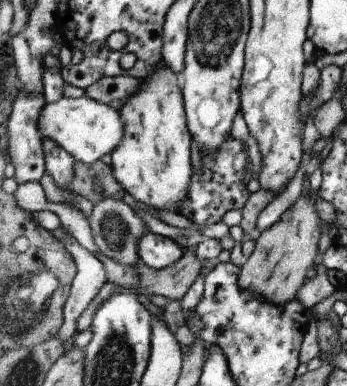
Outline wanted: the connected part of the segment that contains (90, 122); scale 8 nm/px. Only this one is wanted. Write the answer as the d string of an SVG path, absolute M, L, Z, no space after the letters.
M87 96L79 98L62 97L58 101L47 103L41 111L38 120L38 129L40 130L43 139L51 139L52 141L59 143L59 146L65 147L73 158L87 164L93 164L94 162L99 161L99 158L111 154L118 148L118 144L122 143L122 138L124 137L122 114L112 106L97 102Z

